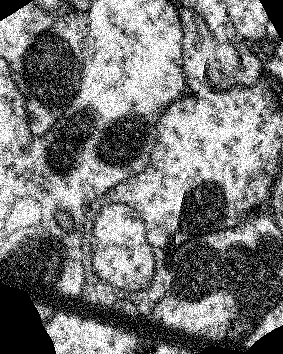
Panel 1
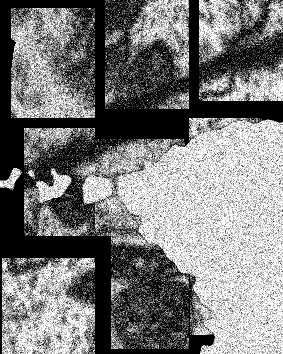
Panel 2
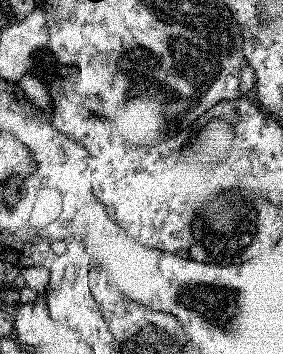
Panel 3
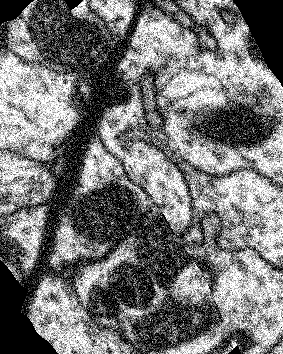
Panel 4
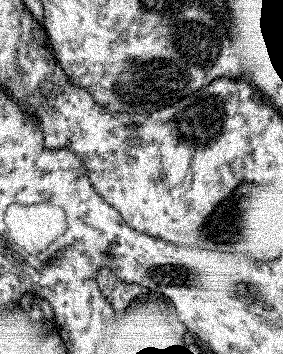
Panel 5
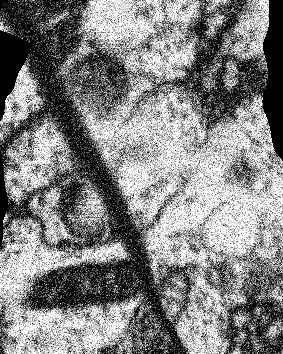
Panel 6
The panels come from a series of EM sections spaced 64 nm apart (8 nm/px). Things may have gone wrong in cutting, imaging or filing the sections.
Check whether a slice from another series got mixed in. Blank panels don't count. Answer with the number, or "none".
none

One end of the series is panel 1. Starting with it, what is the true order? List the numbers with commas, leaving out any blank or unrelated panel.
1, 4, 2, 5, 6, 3

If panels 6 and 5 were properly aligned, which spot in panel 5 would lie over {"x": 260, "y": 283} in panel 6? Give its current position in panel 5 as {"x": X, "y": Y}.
{"x": 17, "y": 271}

